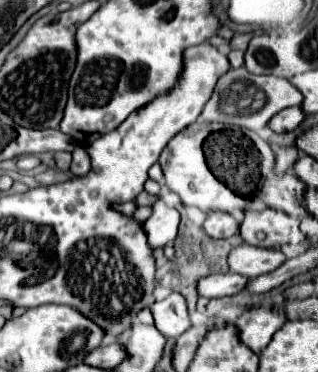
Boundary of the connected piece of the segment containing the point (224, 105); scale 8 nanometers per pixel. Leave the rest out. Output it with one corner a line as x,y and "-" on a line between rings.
240,67
230,69
222,79
218,79
212,97
202,111
202,117
206,121
242,125
252,131
260,131
268,127
270,117
274,117
278,111
290,105
302,105
302,93
288,79
274,75
252,75
244,67

